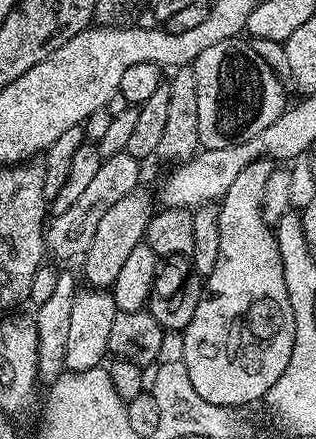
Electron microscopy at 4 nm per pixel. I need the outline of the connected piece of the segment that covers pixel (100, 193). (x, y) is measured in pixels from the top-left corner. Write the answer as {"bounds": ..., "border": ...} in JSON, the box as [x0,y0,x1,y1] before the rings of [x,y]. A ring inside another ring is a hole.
{"bounds":[46,151,141,259],"border":[[[126,151],[105,159],[93,176],[93,182],[82,191],[81,198],[72,207],[65,209],[65,213],[54,216],[46,224],[46,250],[50,254],[52,251],[59,259],[71,259],[74,255],[75,258],[82,257],[89,249],[89,241],[93,241],[93,233],[97,230],[101,217],[105,217],[105,212],[112,205],[117,205],[117,201],[121,201],[121,197],[125,197],[130,191],[134,191],[140,186],[139,167],[141,167],[140,160],[134,159]]]}

